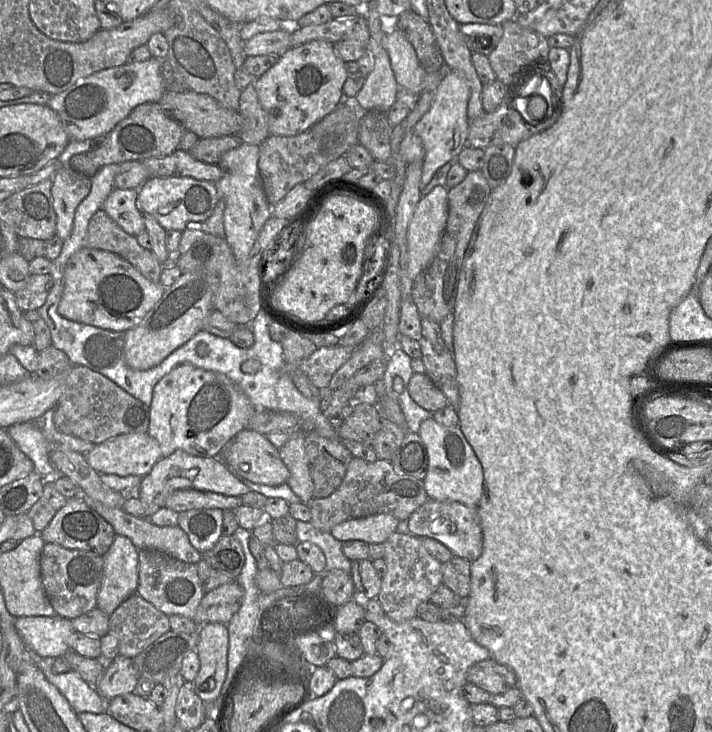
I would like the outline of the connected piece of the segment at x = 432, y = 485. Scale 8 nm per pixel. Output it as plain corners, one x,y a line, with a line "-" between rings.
433,417
424,420
419,436
428,452
428,472
424,486
429,499
441,502
459,502
469,507
477,507
484,491
482,466
460,427
443,426

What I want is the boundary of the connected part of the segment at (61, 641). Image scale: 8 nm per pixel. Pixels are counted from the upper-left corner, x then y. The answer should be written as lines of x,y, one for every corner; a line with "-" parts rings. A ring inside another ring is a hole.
57,615
18,617
14,625
28,648
43,658
64,656
70,650
68,638
75,632
71,620

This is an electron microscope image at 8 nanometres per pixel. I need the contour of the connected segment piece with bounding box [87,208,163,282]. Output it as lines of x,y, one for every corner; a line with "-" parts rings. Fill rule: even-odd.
102,208
94,213
88,223
87,247
115,253
150,281
160,281
163,265
152,251
140,246
136,237
126,233

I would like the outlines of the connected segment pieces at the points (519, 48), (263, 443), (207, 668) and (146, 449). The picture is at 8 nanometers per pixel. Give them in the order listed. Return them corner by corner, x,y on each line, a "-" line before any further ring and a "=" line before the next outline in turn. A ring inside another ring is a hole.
515,19
505,21
501,26
503,35
496,48
488,55
497,80
508,85
519,68
530,62
537,62
535,65
539,65
538,68
540,68
534,76
537,76
540,71
551,70
548,56
550,46
546,37
532,29
521,26
=
243,429
220,454
224,463
242,480
278,486
287,482
289,470
266,435
=
208,623
199,628
198,634
195,651
200,669
193,684
195,693
206,704
220,697
226,680
229,632
226,624
=
148,433
121,434
84,454
88,464
100,475
121,477
135,475
143,478
163,457
159,443

